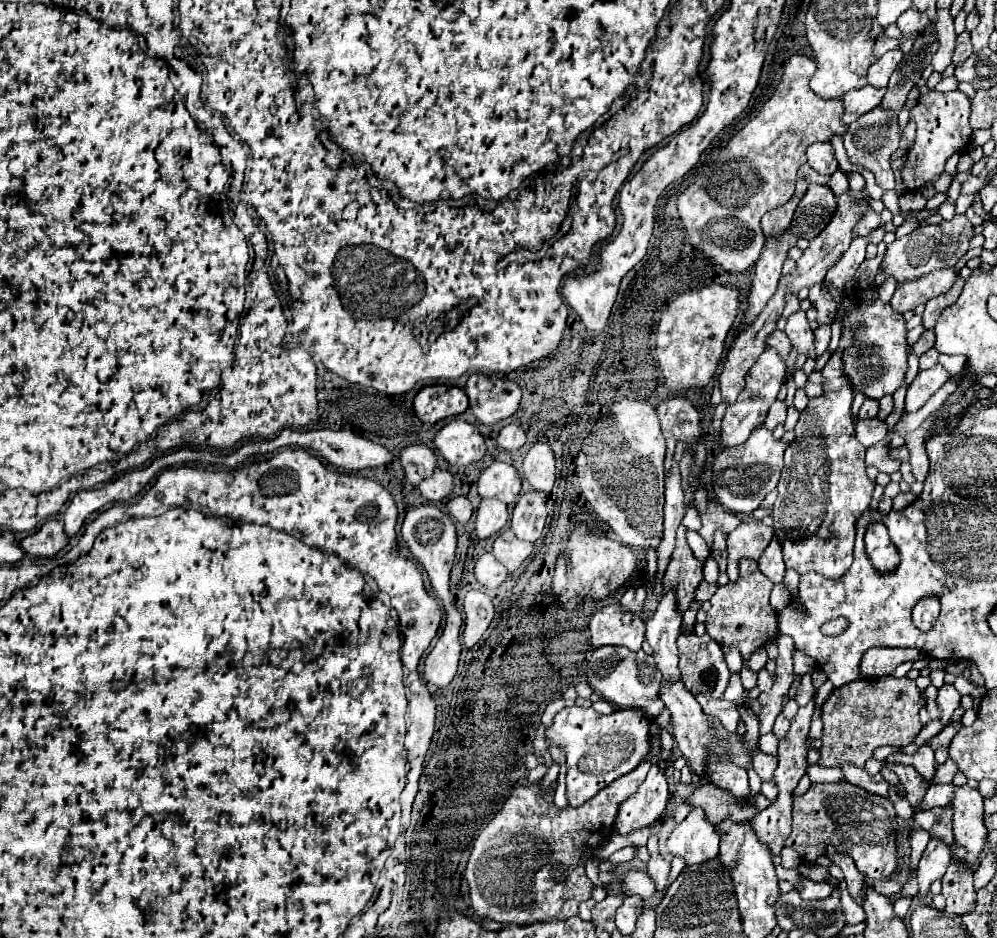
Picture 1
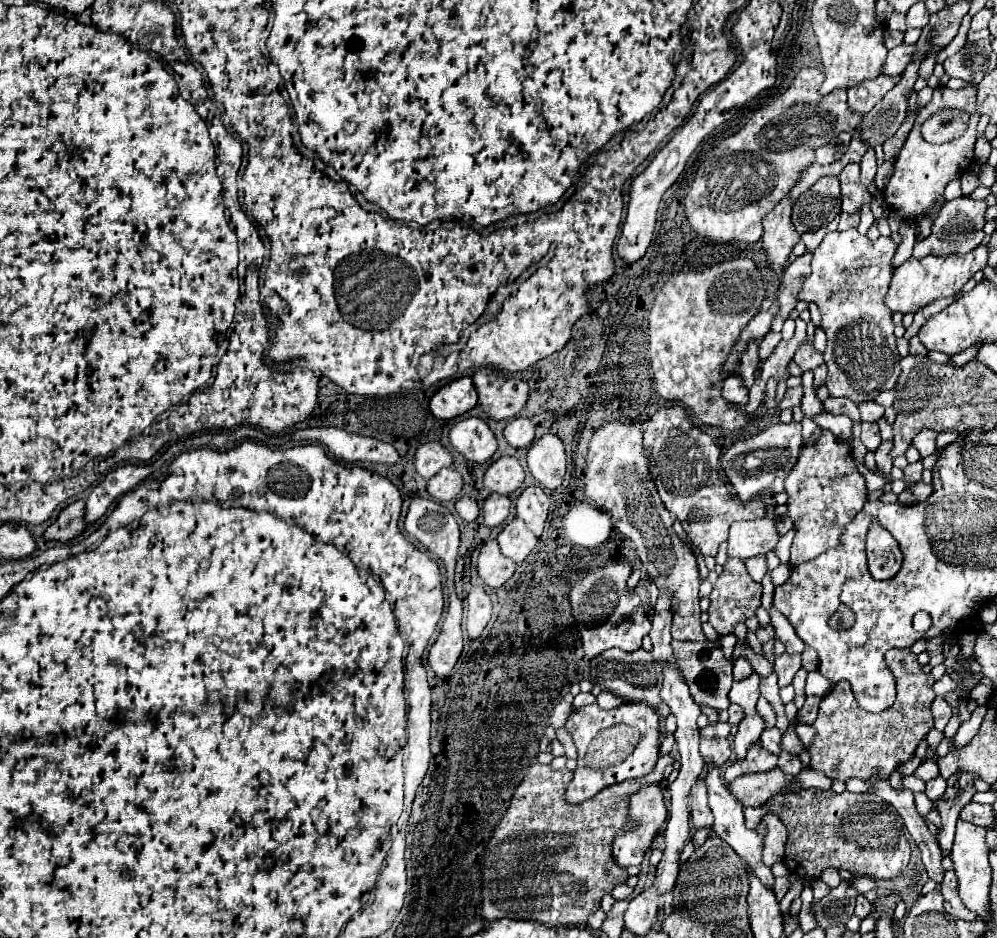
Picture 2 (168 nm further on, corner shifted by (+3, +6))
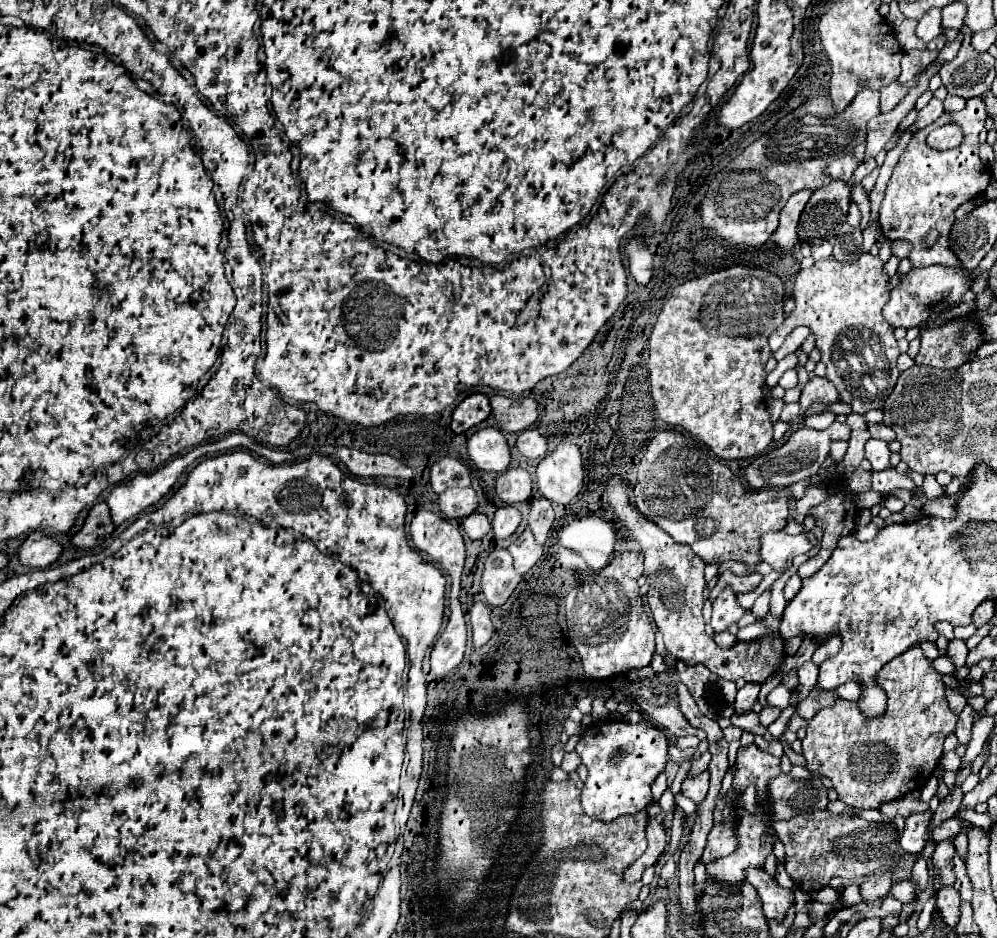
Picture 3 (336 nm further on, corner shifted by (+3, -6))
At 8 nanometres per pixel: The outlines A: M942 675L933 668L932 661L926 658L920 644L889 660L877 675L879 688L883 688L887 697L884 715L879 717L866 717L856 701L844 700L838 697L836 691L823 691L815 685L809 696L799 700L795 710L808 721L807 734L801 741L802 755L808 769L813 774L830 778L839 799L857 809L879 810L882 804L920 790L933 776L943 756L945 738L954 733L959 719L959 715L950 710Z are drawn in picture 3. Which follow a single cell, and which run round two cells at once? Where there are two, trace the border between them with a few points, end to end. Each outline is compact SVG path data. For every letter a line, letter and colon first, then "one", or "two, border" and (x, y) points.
A: two, border (839, 698), (828, 707), (822, 708), (808, 721)

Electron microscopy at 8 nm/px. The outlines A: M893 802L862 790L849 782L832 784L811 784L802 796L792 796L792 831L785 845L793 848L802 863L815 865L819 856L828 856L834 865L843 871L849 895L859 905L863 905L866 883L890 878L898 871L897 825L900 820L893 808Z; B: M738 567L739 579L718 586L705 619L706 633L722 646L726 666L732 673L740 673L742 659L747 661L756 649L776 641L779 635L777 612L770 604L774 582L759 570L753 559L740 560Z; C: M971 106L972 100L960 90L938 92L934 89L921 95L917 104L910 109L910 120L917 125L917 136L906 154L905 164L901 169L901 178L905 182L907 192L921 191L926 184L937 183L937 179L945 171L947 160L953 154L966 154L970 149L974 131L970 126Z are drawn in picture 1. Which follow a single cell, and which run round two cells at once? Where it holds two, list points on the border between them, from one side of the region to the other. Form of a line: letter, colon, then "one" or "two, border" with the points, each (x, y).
A: two, border (826, 855), (827, 850), (831, 847), (836, 852), (849, 856), (854, 866), (867, 881)
B: two, border (722, 647), (724, 645), (735, 646), (742, 658)
C: one

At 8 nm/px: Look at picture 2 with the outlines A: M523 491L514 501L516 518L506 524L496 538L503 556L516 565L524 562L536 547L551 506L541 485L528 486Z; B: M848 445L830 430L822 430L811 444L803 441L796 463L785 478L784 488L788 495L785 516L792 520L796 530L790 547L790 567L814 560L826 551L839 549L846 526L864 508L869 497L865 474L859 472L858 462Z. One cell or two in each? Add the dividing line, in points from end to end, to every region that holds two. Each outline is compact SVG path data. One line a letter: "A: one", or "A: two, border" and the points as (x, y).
A: two, border (516, 517), (520, 518), (537, 537)
B: one

